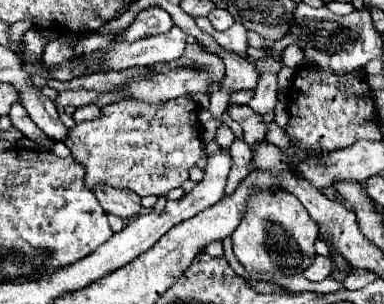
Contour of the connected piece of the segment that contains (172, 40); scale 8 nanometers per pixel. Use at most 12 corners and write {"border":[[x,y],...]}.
{"border":[[168,33],[130,45],[118,43],[106,67],[152,67],[182,57],[186,33]]}

